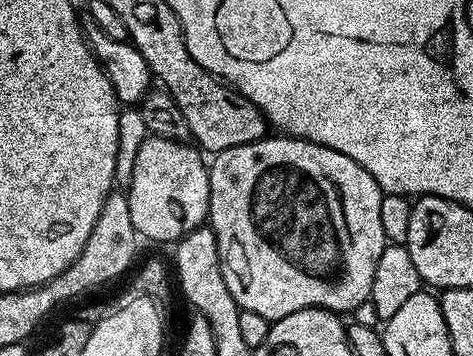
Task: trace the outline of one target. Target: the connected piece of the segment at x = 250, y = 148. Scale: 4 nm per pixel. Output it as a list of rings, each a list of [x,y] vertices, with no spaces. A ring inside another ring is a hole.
[[[274,136],[258,138],[256,142],[223,150],[210,159],[211,209],[209,211],[209,229],[215,234],[221,276],[225,280],[225,288],[229,288],[229,292],[240,310],[257,312],[257,316],[265,316],[270,323],[302,310],[316,309],[332,312],[346,310],[346,312],[352,312],[363,301],[370,299],[377,262],[381,259],[382,250],[389,245],[385,236],[385,228],[381,228],[381,200],[384,193],[379,189],[377,180],[373,180],[373,176],[369,176],[369,172],[365,172],[365,168],[361,168],[361,164],[349,160],[349,156],[345,156],[333,148],[325,148],[315,142],[308,142],[305,138],[279,137],[283,138],[274,138]]]

